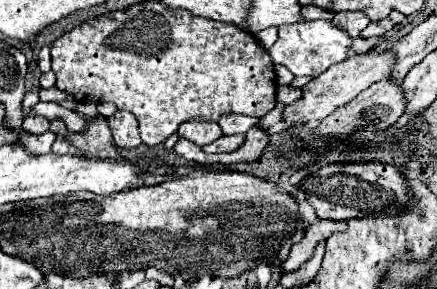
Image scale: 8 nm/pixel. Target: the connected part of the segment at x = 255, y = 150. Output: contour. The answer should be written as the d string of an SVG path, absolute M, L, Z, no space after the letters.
M252 125L246 133L246 145L242 145L230 155L216 155L216 159L220 159L222 165L232 165L240 161L256 161L260 159L262 151L268 147L268 141L270 141L270 135L266 133L266 129Z

